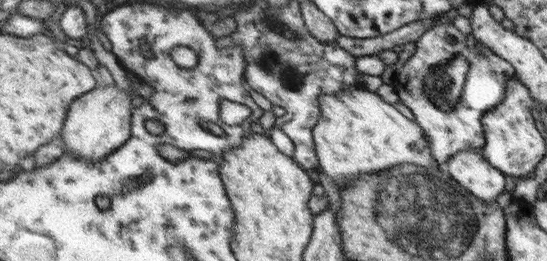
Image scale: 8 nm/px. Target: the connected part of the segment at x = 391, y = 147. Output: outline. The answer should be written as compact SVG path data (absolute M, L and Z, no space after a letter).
M360 86L350 87L335 96L320 97L323 119L314 129L319 169L342 187L351 180L375 176L395 165L419 165L427 169L445 169L430 148L423 127L385 103L380 95Z

